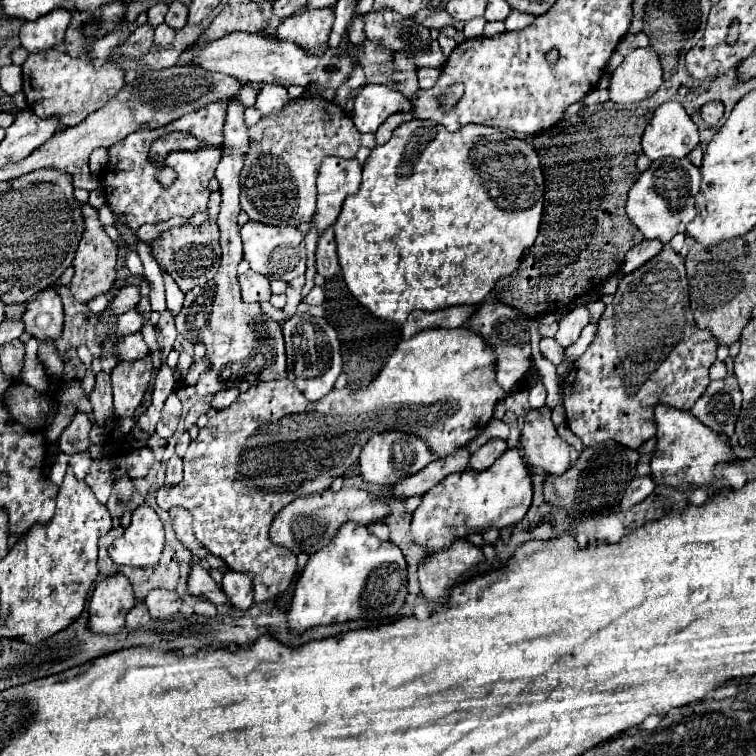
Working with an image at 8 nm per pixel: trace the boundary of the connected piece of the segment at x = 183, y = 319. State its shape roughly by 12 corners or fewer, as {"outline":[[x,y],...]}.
{"outline":[[232,97],[216,169],[222,263],[186,293],[178,333],[206,345],[208,397],[286,377],[282,327],[244,303],[236,267],[250,137]]}

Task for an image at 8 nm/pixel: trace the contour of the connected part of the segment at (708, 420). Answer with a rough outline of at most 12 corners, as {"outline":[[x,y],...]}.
{"outline":[[736,377],[712,381],[690,413],[728,439],[742,393]]}

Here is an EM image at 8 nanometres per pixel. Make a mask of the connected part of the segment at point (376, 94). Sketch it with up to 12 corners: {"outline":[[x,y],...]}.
{"outline":[[366,85],[354,101],[360,133],[376,133],[412,102],[388,85]]}

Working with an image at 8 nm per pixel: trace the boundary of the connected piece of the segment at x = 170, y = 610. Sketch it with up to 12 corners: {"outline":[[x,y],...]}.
{"outline":[[154,589],[144,599],[154,619],[180,611],[180,595]]}

